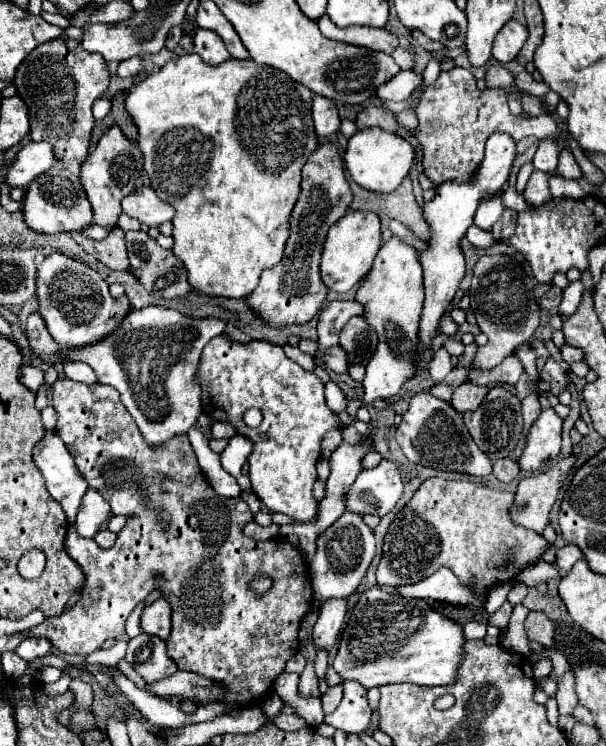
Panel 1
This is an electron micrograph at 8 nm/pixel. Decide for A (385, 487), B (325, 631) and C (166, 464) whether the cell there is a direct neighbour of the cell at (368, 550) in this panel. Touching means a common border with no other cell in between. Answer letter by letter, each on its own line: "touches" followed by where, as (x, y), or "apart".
A: touches (354, 513)
B: touches (333, 600)
C: touches (311, 583)

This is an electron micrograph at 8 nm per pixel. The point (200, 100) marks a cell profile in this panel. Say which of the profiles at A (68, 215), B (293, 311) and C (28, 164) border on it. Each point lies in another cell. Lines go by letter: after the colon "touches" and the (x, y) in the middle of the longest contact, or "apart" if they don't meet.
A: apart
B: touches (289, 224)
C: apart

